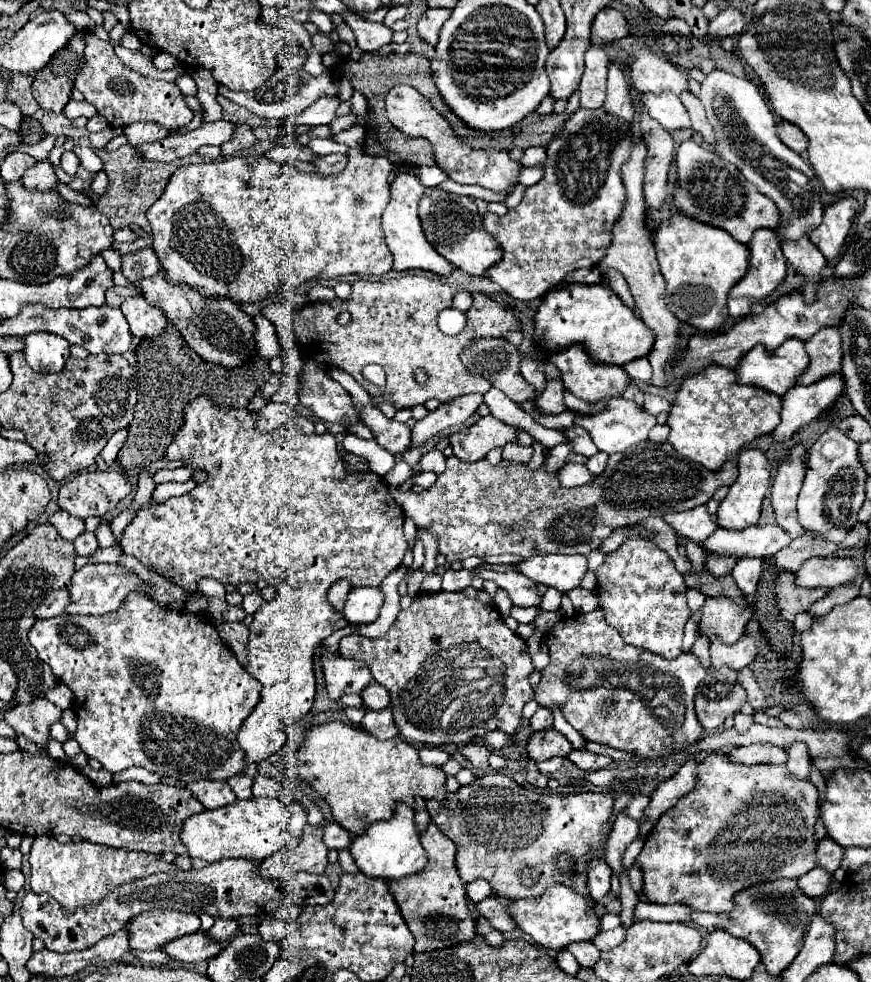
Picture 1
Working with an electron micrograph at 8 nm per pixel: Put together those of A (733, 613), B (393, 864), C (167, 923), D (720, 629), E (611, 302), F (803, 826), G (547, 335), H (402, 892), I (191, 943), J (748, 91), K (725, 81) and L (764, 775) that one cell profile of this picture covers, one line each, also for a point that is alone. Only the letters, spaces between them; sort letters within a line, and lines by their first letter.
A D
B
C
E G
F L
H
I
J K

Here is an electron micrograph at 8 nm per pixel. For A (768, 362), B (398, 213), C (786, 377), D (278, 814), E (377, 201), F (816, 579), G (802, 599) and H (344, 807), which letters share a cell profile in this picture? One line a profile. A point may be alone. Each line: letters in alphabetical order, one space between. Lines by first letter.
A C
B
D
E
F
G
H

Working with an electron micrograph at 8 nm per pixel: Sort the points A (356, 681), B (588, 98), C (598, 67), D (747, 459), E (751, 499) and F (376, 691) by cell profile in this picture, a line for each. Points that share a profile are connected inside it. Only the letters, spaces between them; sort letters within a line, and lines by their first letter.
A
B C
D E
F

